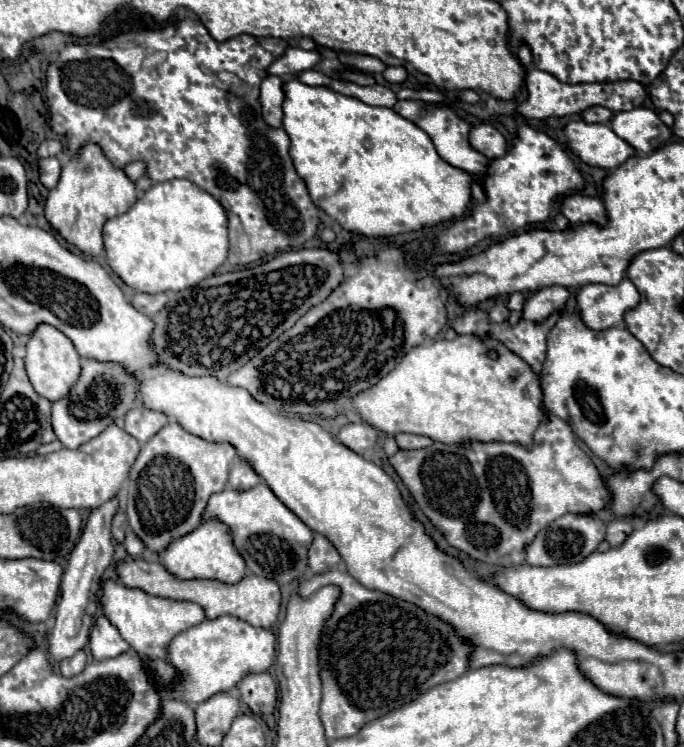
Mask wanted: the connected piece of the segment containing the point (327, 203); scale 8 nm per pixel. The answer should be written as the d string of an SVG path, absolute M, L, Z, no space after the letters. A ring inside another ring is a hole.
M288 80L284 92L284 130L290 136L290 156L294 166L306 182L312 202L332 216L344 230L372 238L396 236L434 228L466 214L472 200L470 186L472 182L482 184L482 176L472 176L440 158L428 134L416 124L408 122L392 108L368 106L324 86L310 88L298 80Z

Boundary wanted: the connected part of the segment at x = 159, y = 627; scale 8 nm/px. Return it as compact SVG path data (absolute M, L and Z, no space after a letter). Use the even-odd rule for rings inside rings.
M114 580L106 582L102 590L102 608L106 618L120 630L122 638L130 644L130 648L134 648L138 654L156 656L156 658L164 656L164 644L168 644L172 636L178 636L180 632L204 620L204 610L198 604L158 598L142 590L128 590L116 584Z

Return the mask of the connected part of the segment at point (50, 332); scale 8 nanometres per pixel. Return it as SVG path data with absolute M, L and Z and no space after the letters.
M38 324L36 332L32 332L28 336L24 364L26 364L26 372L28 372L28 378L34 386L34 390L40 396L48 398L50 402L66 396L80 374L80 356L76 352L72 340L68 340L68 336L64 336L64 332L60 332L58 328L52 328L50 324Z

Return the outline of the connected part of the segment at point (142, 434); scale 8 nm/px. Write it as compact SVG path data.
M144 404L134 406L124 416L124 430L140 444L150 440L164 424L168 424L168 416L164 416L162 412L152 412L150 408L144 408Z

